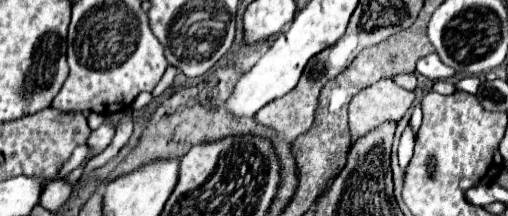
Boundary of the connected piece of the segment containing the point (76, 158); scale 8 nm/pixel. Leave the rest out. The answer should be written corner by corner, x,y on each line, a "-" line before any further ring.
80,146
80,148
76,148
76,152
72,152
68,164
64,164
64,168
60,170
60,176
56,176
56,178
64,178
68,172
72,172
74,168
78,168
78,166
90,156
90,152
92,152
90,146

